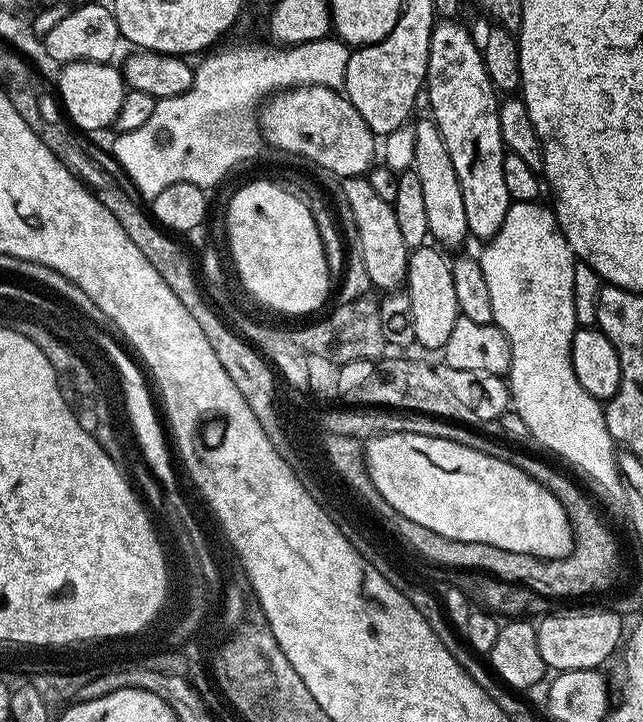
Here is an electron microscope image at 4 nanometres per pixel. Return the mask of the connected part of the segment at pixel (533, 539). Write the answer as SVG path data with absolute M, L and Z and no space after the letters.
M395 432L374 436L363 447L370 478L379 494L398 514L419 526L458 542L489 544L498 546L498 550L514 550L514 554L530 554L540 559L560 559L572 552L572 523L562 502L513 461L491 456L462 442L426 434Z

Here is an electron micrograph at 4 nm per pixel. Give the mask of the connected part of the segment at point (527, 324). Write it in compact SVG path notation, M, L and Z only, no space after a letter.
M514 202L502 218L502 226L494 238L478 252L482 275L490 289L490 306L494 306L494 322L506 334L510 342L510 366L506 373L510 408L526 422L529 437L537 440L548 452L561 456L580 472L585 472L594 483L612 492L621 487L618 448L610 430L606 430L606 418L601 401L595 400L578 382L572 365L572 339L578 327L576 321L576 267L578 261L572 247L566 242L556 213L544 202Z

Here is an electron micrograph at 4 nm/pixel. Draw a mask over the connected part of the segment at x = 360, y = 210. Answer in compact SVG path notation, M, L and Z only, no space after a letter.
M350 176L343 183L353 215L352 223L358 228L358 241L362 242L362 253L373 289L399 289L402 282L408 279L410 244L404 241L404 228L392 209L393 205L378 198L374 186L370 186L370 182L364 176Z

